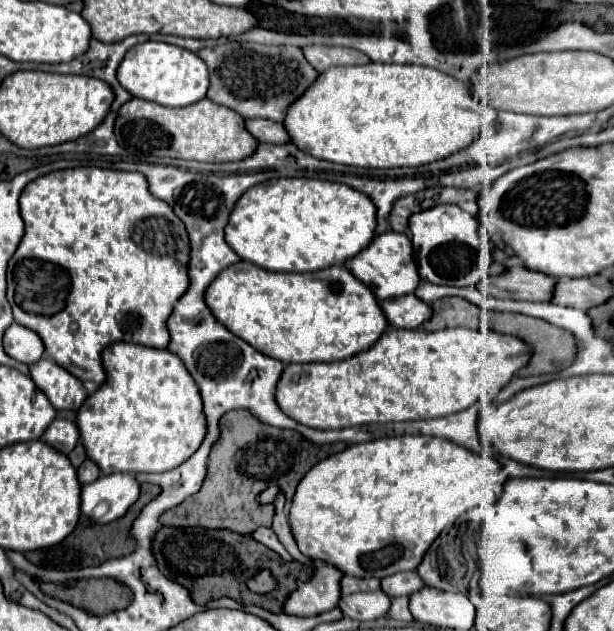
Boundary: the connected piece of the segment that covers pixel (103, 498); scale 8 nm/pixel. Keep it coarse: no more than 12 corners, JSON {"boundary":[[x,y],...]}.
{"boundary":[[108,474],[82,486],[80,512],[108,524],[138,500],[132,474]]}

